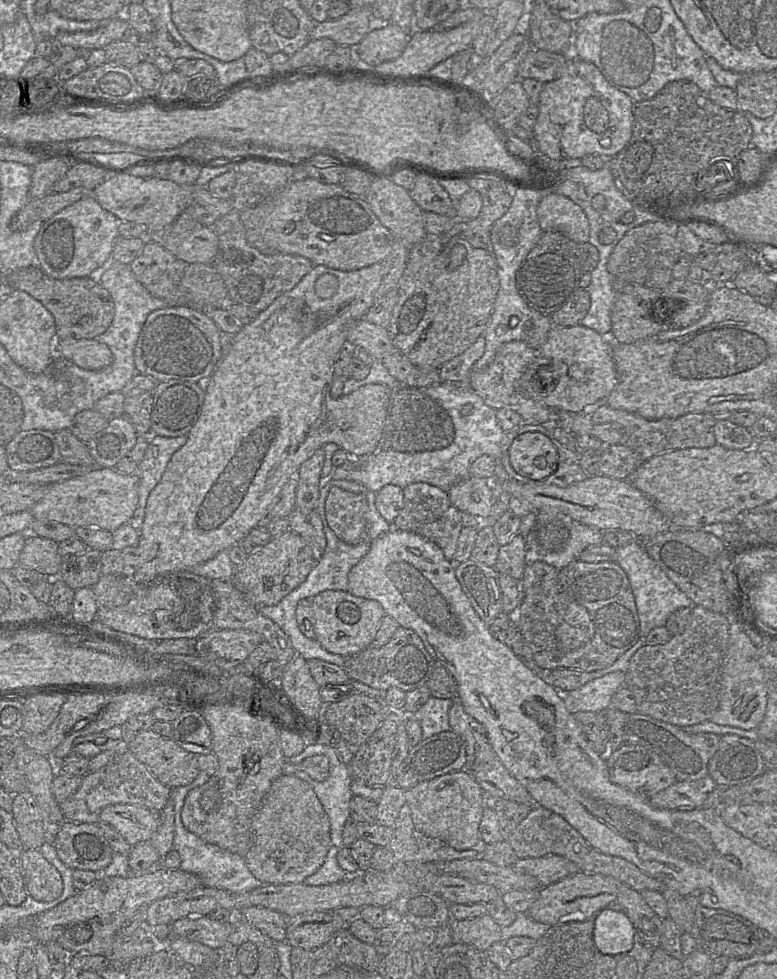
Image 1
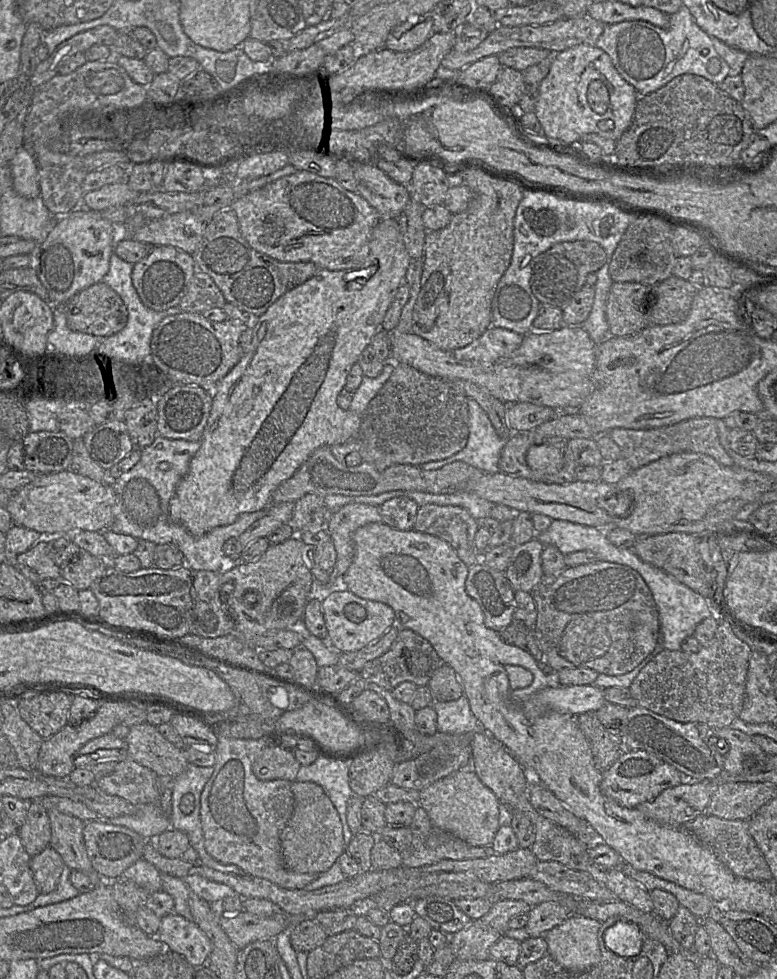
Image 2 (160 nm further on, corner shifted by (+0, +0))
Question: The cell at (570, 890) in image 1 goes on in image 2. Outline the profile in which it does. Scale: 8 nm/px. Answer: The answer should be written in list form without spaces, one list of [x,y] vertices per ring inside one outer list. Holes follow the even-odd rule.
[[[548,901],[533,906],[528,912],[525,926],[529,937],[543,937],[546,932],[564,922],[572,914],[557,901]]]

